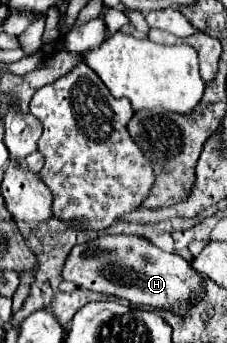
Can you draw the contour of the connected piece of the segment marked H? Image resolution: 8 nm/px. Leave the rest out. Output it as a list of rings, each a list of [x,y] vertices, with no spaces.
[[[105,235],[83,245],[75,245],[61,275],[65,281],[73,281],[77,287],[121,297],[139,307],[165,309],[179,317],[185,317],[193,303],[205,299],[207,279],[205,275],[197,273],[181,255],[165,253],[151,241],[133,235]]]

